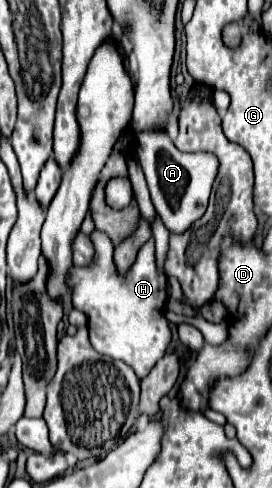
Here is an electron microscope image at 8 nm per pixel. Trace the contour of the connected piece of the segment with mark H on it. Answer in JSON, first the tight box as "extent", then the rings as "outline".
{"extent":[68,230,172,380],"outline":[[[100,230],[90,234],[96,260],[88,268],[72,266],[72,280],[68,290],[72,292],[72,306],[88,318],[88,338],[96,352],[130,364],[136,376],[142,380],[156,366],[156,362],[168,352],[172,332],[166,320],[166,274],[158,270],[154,258],[154,240],[150,238],[138,252],[136,264],[128,272],[118,272],[112,252],[114,244]]]}

